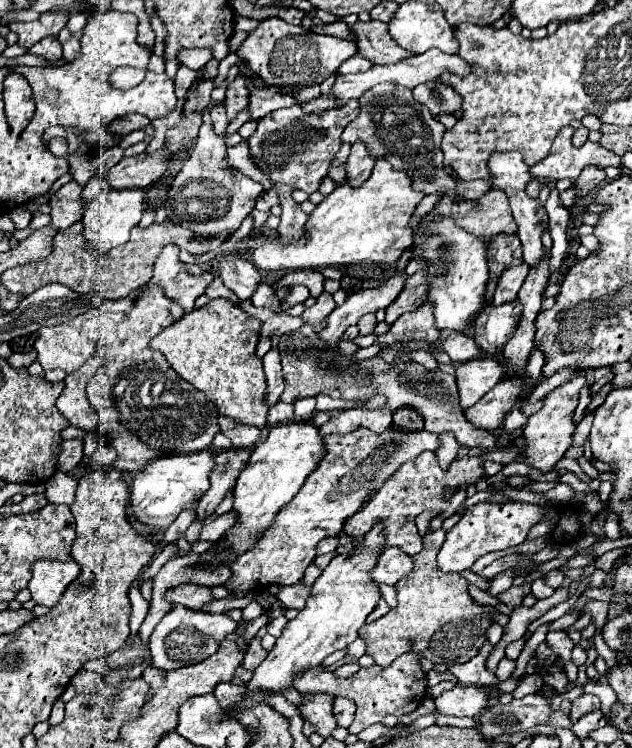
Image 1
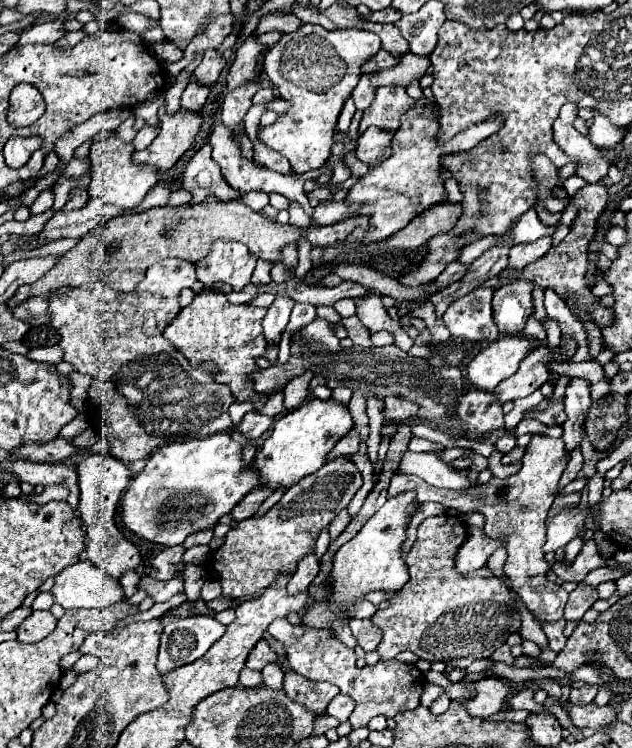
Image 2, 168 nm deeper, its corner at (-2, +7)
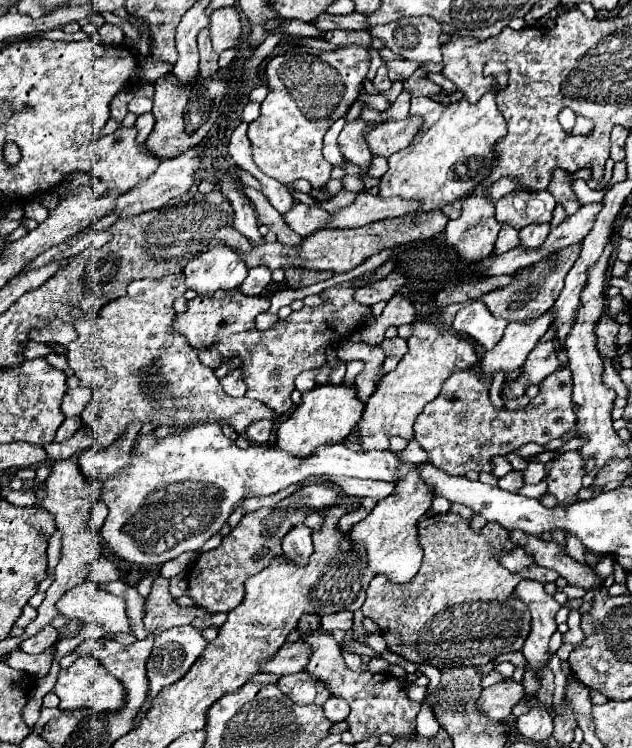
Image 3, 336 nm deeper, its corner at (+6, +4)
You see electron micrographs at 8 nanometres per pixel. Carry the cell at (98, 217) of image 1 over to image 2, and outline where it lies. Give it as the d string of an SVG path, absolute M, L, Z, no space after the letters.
M110 136L110 138L102 140L102 142L93 143L90 148L90 165L94 168L94 174L91 176L92 184L90 184L90 188L87 188L88 194L92 198L102 198L104 202L116 204L122 210L130 210L130 208L138 206L142 202L142 198L146 196L146 192L158 182L158 170L154 166L150 166L150 164L136 164L132 154L134 154L132 142L124 142L118 136Z

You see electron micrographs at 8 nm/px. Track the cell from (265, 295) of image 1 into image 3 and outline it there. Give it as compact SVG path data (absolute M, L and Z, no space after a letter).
M260 265L248 271L248 277L240 285L240 291L244 295L260 295L268 287L268 283L270 283L270 269Z

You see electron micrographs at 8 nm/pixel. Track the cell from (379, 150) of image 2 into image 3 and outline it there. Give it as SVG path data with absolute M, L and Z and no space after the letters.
M408 117L406 121L386 121L386 123L376 125L366 135L366 141L368 141L374 155L380 155L380 157L388 159L396 151L410 145L410 141L414 139L414 135L420 129L420 123L422 123L420 117L418 119Z

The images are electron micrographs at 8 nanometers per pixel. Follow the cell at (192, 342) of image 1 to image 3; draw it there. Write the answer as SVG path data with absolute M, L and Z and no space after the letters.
M216 291L216 295L212 295L212 297L190 299L188 309L184 313L176 313L172 327L180 335L184 335L194 349L202 351L202 349L208 349L208 347L220 343L224 337L252 329L256 315L266 311L268 305L270 305L270 301L266 297L246 297L240 291Z

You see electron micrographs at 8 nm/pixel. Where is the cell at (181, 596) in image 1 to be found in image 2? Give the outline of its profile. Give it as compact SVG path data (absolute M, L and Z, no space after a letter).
M148 576L138 580L138 588L144 590L155 603L167 602L172 596L184 591L184 580L182 578L172 578L168 582L158 582Z

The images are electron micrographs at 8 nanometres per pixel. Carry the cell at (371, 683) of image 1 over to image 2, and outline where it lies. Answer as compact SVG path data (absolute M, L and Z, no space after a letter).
M274 620L268 626L268 634L284 644L288 654L288 664L294 672L302 674L308 680L322 680L336 684L342 694L350 696L356 702L356 708L350 716L352 728L368 726L374 716L394 718L398 712L414 710L420 706L420 694L424 688L424 674L414 664L404 664L396 660L380 660L372 666L358 668L356 654L352 648L346 648L332 632L326 628L304 628L292 626L288 620Z

